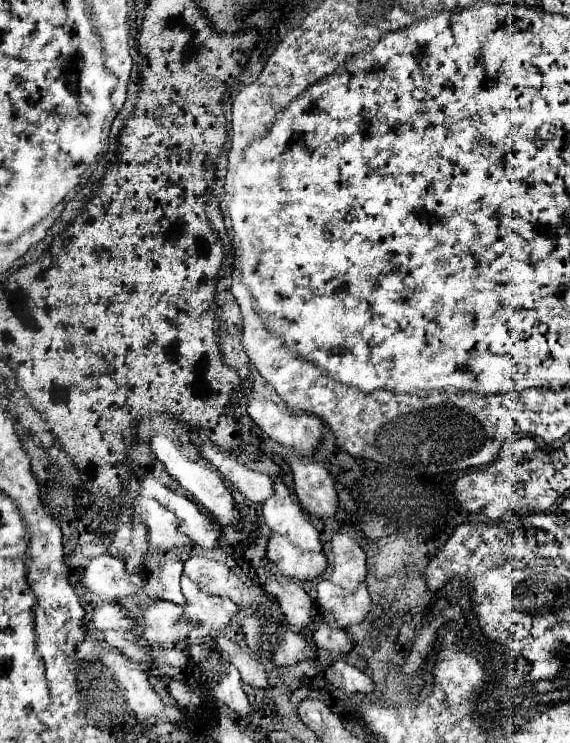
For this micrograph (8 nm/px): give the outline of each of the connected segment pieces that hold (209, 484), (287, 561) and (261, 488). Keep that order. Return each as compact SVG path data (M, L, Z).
M154 433L152 439L150 439L150 445L152 445L152 451L154 451L156 459L166 467L168 475L170 475L184 491L188 491L188 493L196 499L196 503L200 503L210 515L214 515L218 521L222 521L222 523L226 523L226 525L240 525L240 515L238 515L238 511L236 511L236 507L234 507L232 495L230 495L230 491L224 487L222 477L218 475L216 469L212 469L212 467L206 465L206 463L198 463L198 461L192 461L192 459L184 457L184 455L180 453L180 449L172 443L172 439L166 437L166 435L162 435L162 433Z
M276 533L270 535L266 553L268 553L268 559L276 563L282 575L298 581L316 579L328 565L324 553L302 551L296 545L292 545L286 537L280 537Z
M198 445L198 451L206 461L210 461L228 481L234 483L234 487L250 501L254 503L264 503L268 497L272 497L272 479L264 473L258 473L254 469L248 469L240 463L236 463L234 457L226 455L224 451L204 445Z

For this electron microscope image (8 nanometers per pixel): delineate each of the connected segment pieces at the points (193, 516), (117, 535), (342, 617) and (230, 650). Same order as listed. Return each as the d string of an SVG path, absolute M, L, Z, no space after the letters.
M146 469L144 479L140 481L140 491L142 495L156 499L162 507L172 511L180 521L180 531L188 535L196 545L206 549L214 549L218 545L216 537L220 535L220 525L212 521L204 511L200 511L200 507L196 507L184 495L172 493L166 485L162 485L150 469Z
M142 523L120 525L116 531L110 533L110 539L112 539L112 543L108 547L108 553L112 557L122 559L126 565L126 571L134 573L148 549L146 527Z
M322 579L318 581L318 605L334 615L338 627L346 627L364 621L370 611L370 597L364 583L356 591L348 591Z
M216 635L214 637L216 645L226 651L230 655L230 663L240 671L240 677L242 677L242 683L250 685L250 687L256 687L256 689L264 689L266 687L266 671L264 667L260 665L260 661L250 655L242 645L238 645L232 637L228 635Z

